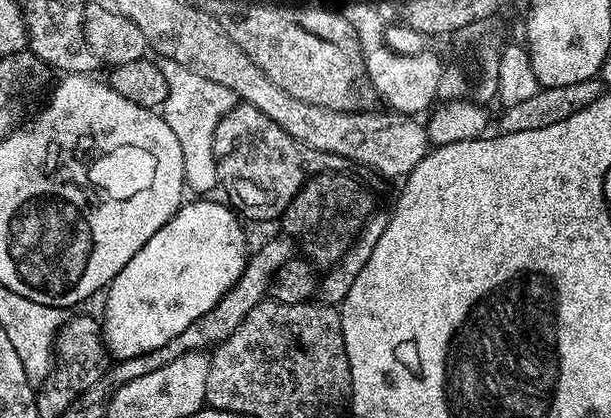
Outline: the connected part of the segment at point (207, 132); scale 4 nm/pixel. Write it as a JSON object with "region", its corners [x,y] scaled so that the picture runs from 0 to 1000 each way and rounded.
{"region":[[[262,141],[257,148],[260,172],[273,189],[277,230],[267,256],[267,280],[273,306],[286,316],[293,354],[300,354],[300,411],[303,443],[318,467],[342,469],[357,452],[355,376],[349,361],[349,337],[355,330],[355,309],[362,289],[381,266],[391,244],[390,234],[372,211],[286,153],[286,144]]]}

